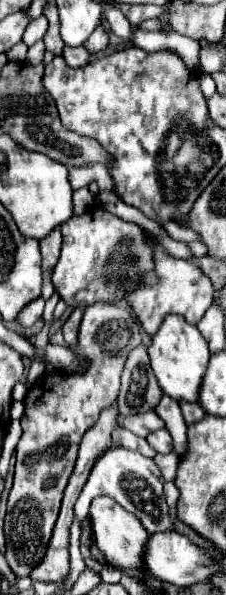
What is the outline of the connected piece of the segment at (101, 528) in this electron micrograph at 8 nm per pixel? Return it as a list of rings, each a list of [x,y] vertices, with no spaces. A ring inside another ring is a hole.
[[[98,496],[92,500],[90,504],[90,524],[98,542],[98,548],[104,552],[106,560],[130,574],[138,574],[140,578],[146,578],[142,572],[142,550],[146,546],[146,538],[148,532],[142,526],[142,522],[138,522],[138,518],[134,518],[134,514],[126,512],[122,506],[118,506],[118,502],[114,502],[112,498],[106,496]]]

